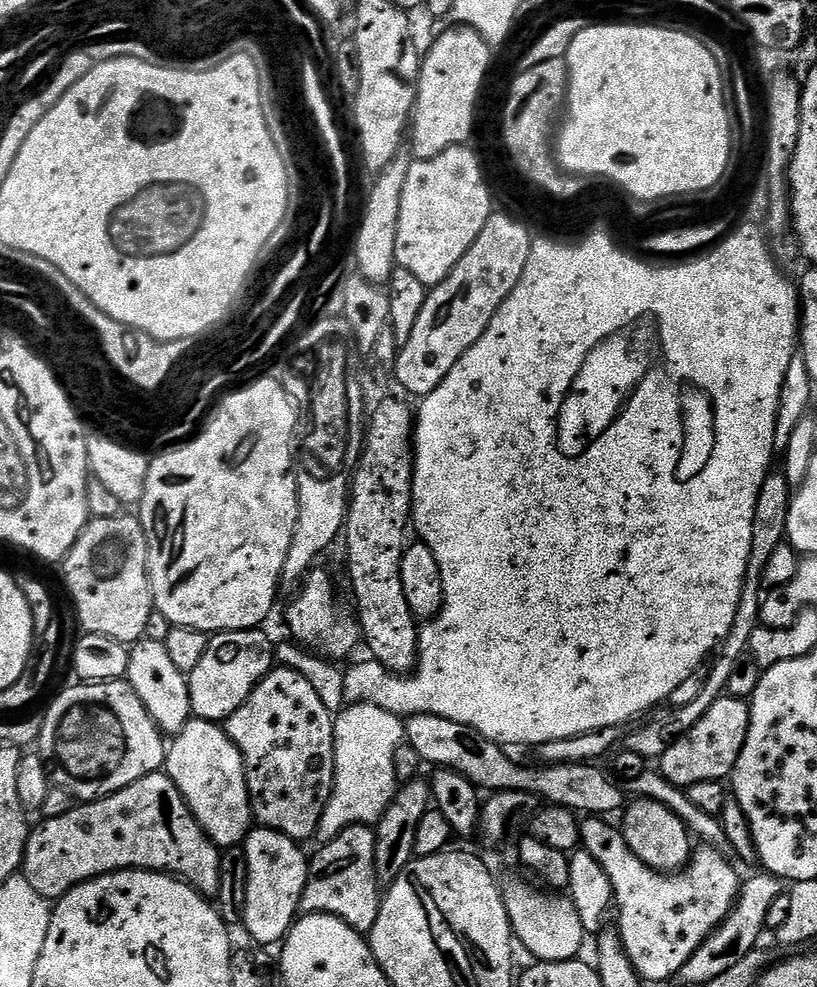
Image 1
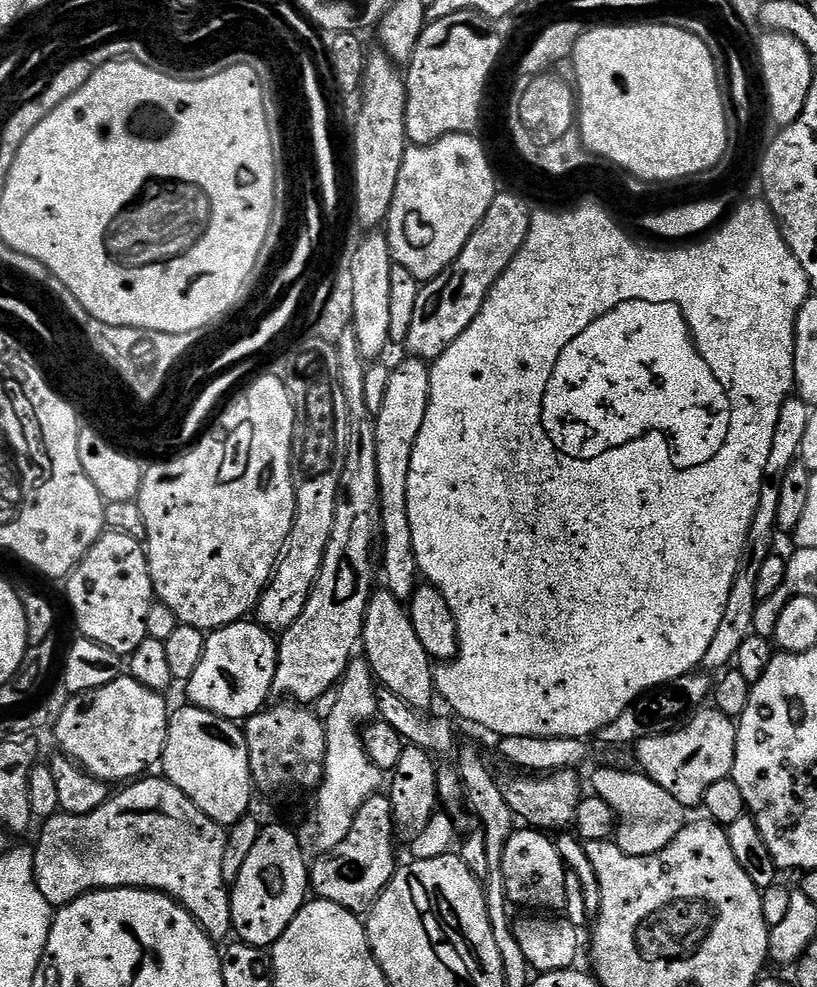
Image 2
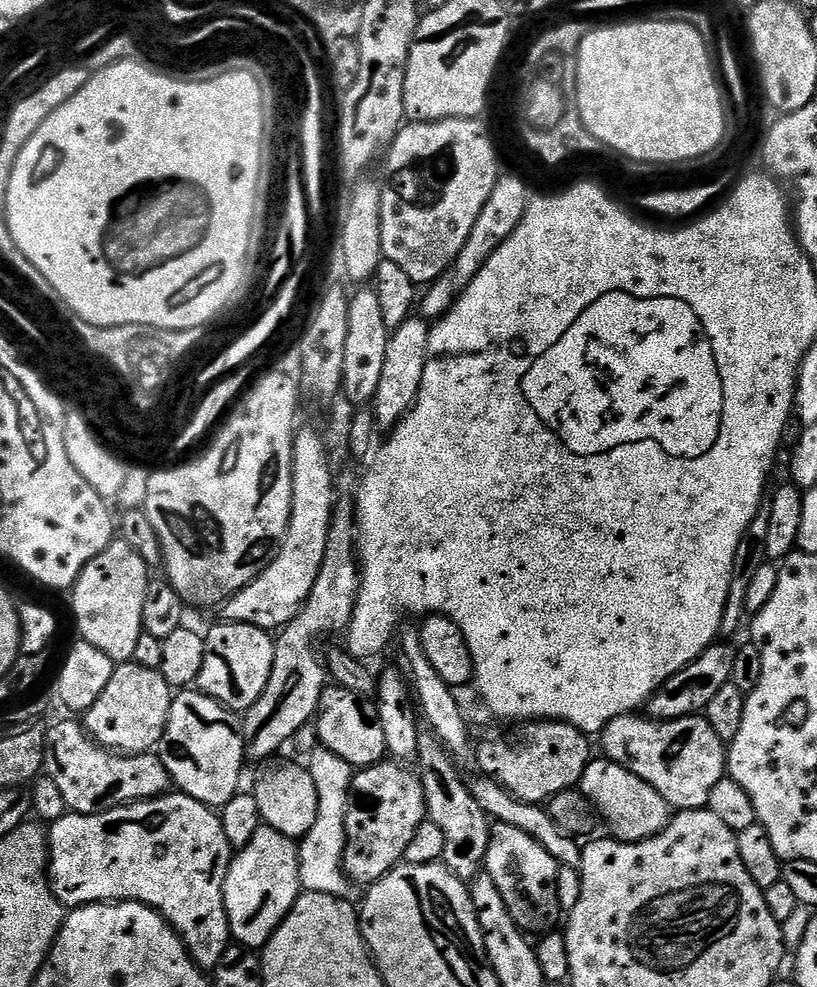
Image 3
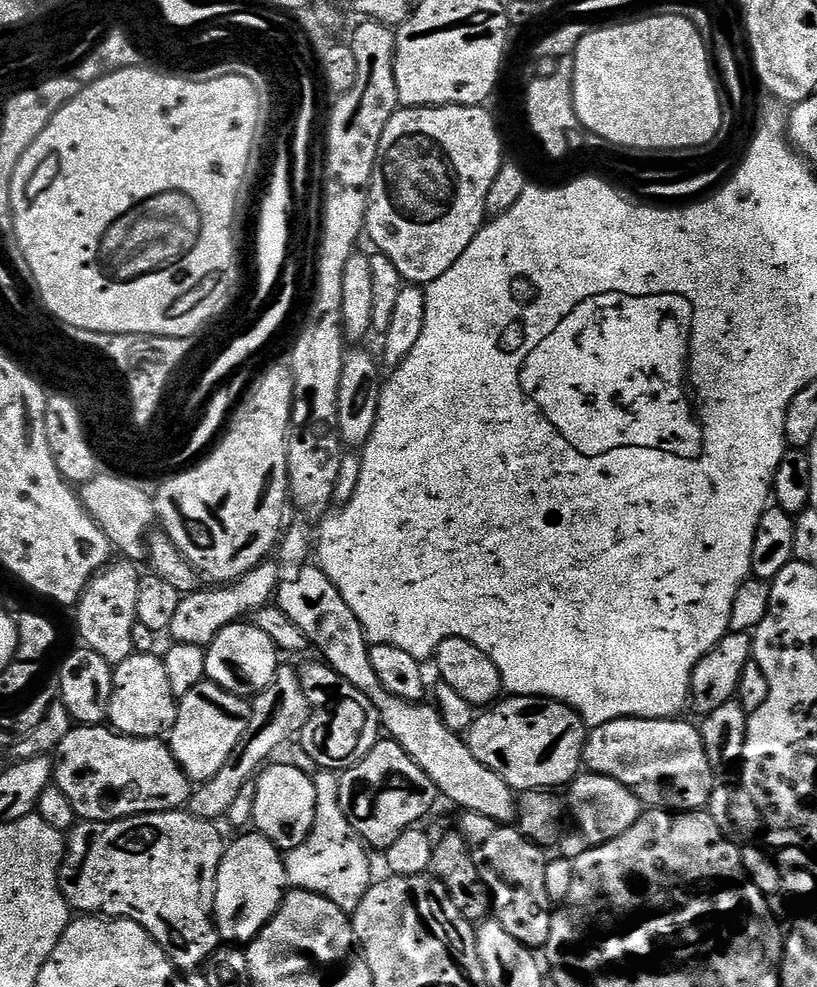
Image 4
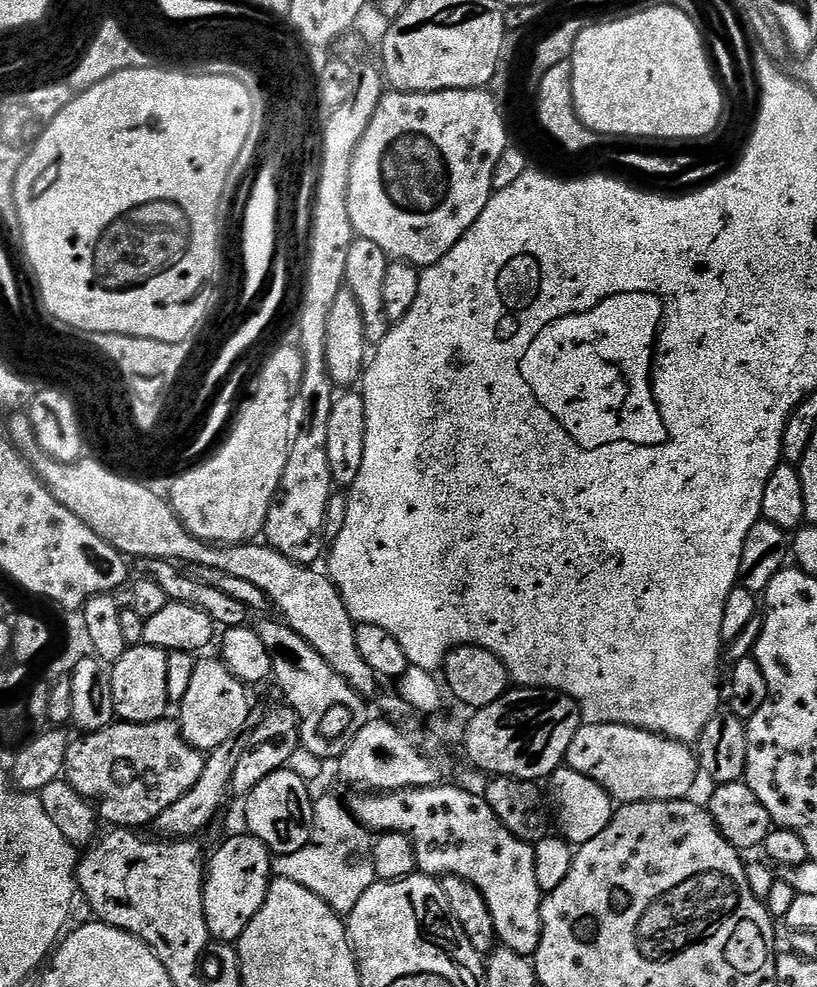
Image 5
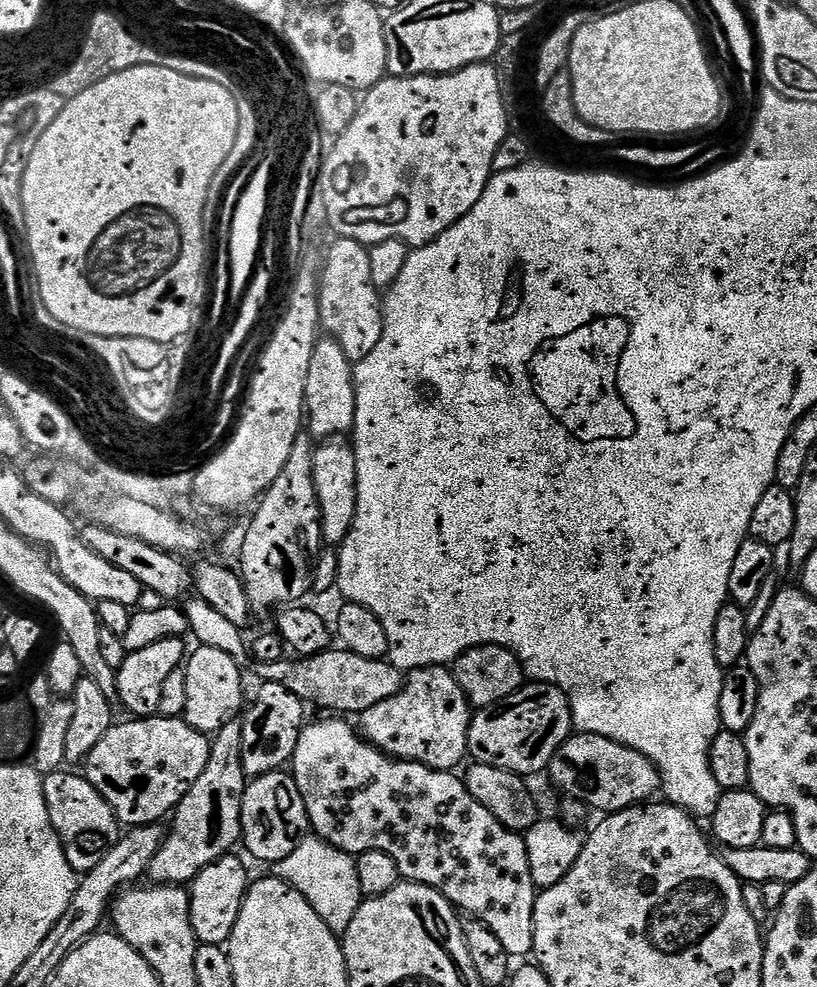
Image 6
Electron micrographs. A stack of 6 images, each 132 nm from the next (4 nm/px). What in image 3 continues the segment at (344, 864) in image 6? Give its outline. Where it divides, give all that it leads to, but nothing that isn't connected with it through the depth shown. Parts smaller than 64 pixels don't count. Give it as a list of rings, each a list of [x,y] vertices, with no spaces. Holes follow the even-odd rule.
[[[317,746],[307,757],[306,767],[313,776],[318,792],[318,814],[313,828],[299,841],[300,853],[300,886],[305,892],[330,894],[340,900],[351,901],[354,885],[348,879],[342,867],[344,856],[344,839],[346,838],[346,814],[348,797],[352,790],[354,769],[338,754],[329,748]]]

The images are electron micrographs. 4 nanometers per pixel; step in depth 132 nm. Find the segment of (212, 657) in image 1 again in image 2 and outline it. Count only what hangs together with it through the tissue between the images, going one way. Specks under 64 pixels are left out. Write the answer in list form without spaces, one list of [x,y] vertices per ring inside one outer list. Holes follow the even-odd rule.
[[[255,622],[231,624],[207,633],[202,662],[198,662],[198,670],[186,682],[187,703],[233,722],[244,722],[256,715],[273,695],[277,641],[273,633]]]

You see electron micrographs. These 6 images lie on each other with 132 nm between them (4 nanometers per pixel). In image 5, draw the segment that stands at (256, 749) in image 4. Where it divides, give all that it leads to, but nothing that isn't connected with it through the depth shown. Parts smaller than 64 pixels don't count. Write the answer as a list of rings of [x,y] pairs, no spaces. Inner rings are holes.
[[[242,734],[231,736],[222,743],[222,745],[213,748],[210,755],[204,761],[204,769],[202,770],[202,778],[198,778],[198,782],[186,794],[182,794],[182,798],[178,798],[178,802],[174,802],[174,806],[166,806],[166,810],[162,810],[162,814],[154,822],[154,828],[157,828],[161,837],[170,840],[187,840],[196,838],[196,835],[211,822],[216,816],[224,798],[228,796],[234,770],[238,766],[238,758],[242,756],[245,750],[245,742],[247,737]]]

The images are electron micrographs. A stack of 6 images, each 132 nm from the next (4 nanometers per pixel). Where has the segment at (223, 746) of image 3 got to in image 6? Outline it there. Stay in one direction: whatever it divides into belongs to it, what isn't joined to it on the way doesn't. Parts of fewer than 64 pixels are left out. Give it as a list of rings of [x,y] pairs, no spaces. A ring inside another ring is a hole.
[[[203,646],[197,647],[195,649],[197,652],[187,657],[186,667],[184,668],[184,673],[186,674],[186,710],[184,711],[184,716],[190,726],[194,726],[200,732],[205,734],[215,734],[220,731],[222,726],[226,726],[231,720],[237,719],[241,715],[242,709],[246,704],[246,696],[244,700],[244,680],[240,677],[242,674],[242,668],[235,664],[234,659],[231,658],[230,654],[223,653],[222,650],[216,650],[214,648],[205,648]]]

